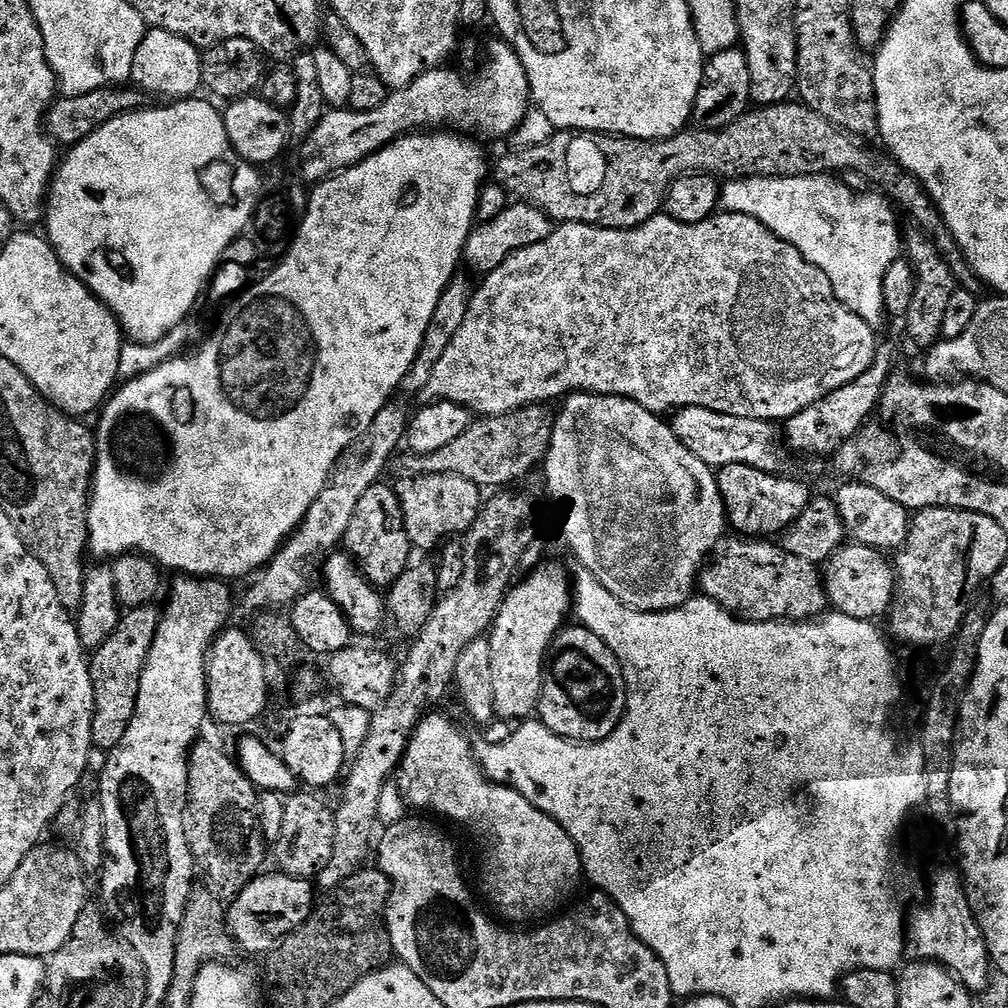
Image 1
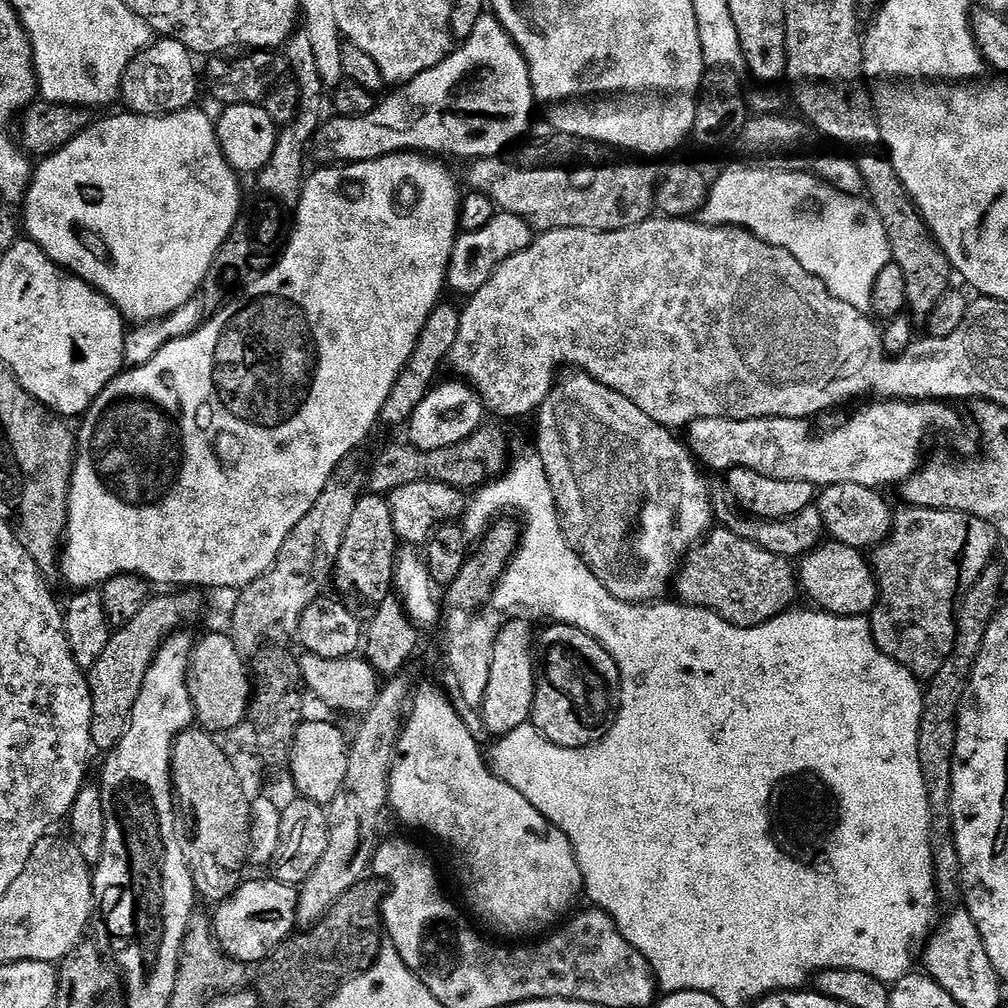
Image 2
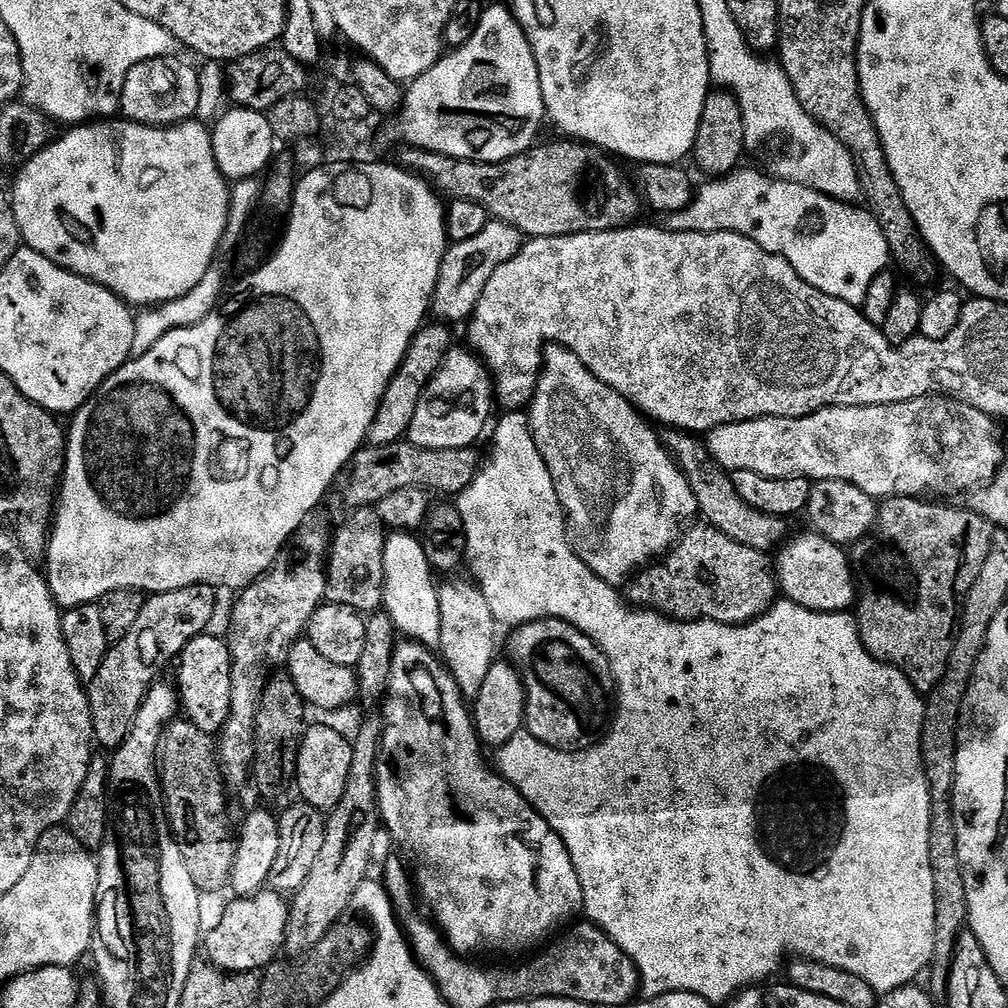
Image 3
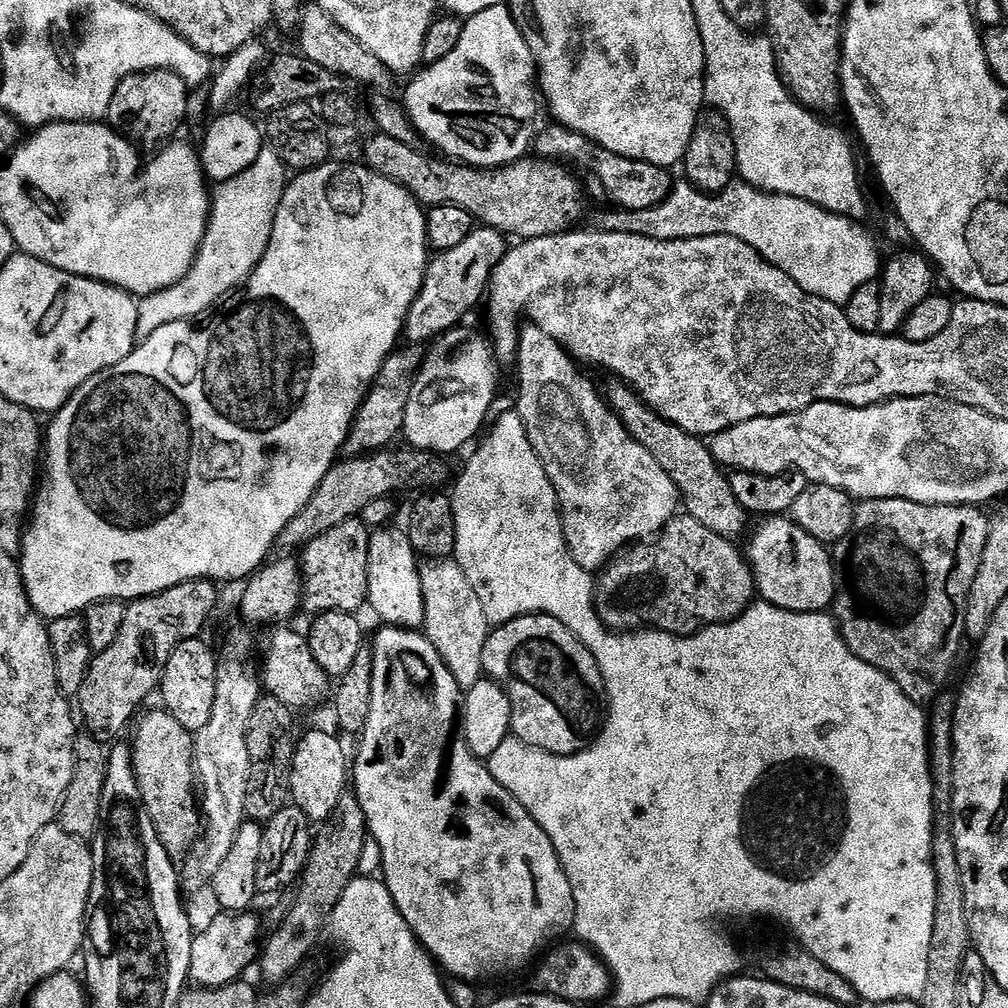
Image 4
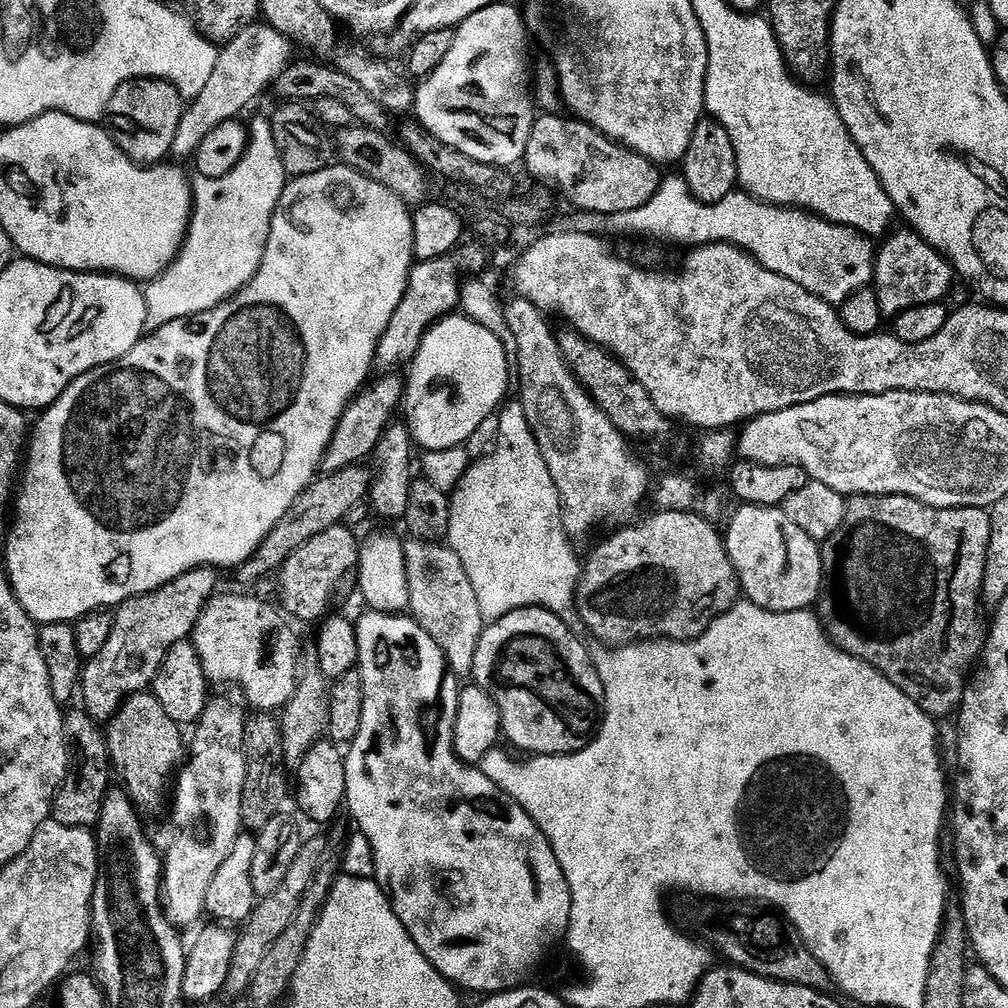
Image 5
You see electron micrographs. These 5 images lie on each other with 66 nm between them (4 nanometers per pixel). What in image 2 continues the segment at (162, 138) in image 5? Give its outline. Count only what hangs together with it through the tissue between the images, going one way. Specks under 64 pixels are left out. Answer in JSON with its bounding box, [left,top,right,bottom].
[119,38,196,116]

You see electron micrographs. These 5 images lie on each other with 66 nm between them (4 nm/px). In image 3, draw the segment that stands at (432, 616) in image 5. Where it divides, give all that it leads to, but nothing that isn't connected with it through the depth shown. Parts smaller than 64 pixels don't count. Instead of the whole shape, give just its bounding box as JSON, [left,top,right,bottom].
[438,580,498,698]

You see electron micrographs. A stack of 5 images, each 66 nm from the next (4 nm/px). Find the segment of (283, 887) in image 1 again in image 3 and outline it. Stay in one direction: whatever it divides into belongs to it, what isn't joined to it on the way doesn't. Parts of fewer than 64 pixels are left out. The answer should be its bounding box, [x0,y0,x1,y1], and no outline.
[203,890,289,973]

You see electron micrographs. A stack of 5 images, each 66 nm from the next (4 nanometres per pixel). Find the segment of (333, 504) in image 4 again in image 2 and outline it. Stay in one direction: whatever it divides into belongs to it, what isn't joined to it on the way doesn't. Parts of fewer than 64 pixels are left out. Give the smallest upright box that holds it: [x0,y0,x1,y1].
[366,426,510,494]

